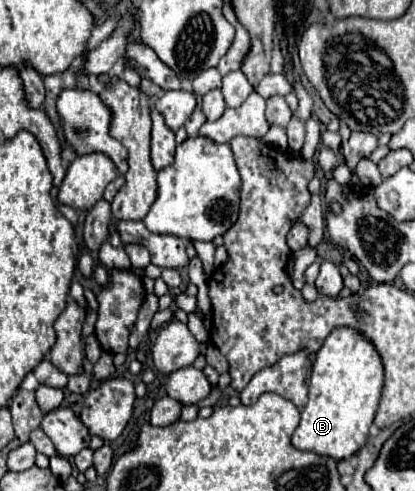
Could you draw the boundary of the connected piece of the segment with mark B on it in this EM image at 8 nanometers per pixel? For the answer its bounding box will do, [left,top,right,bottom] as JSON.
[292,328,382,462]

